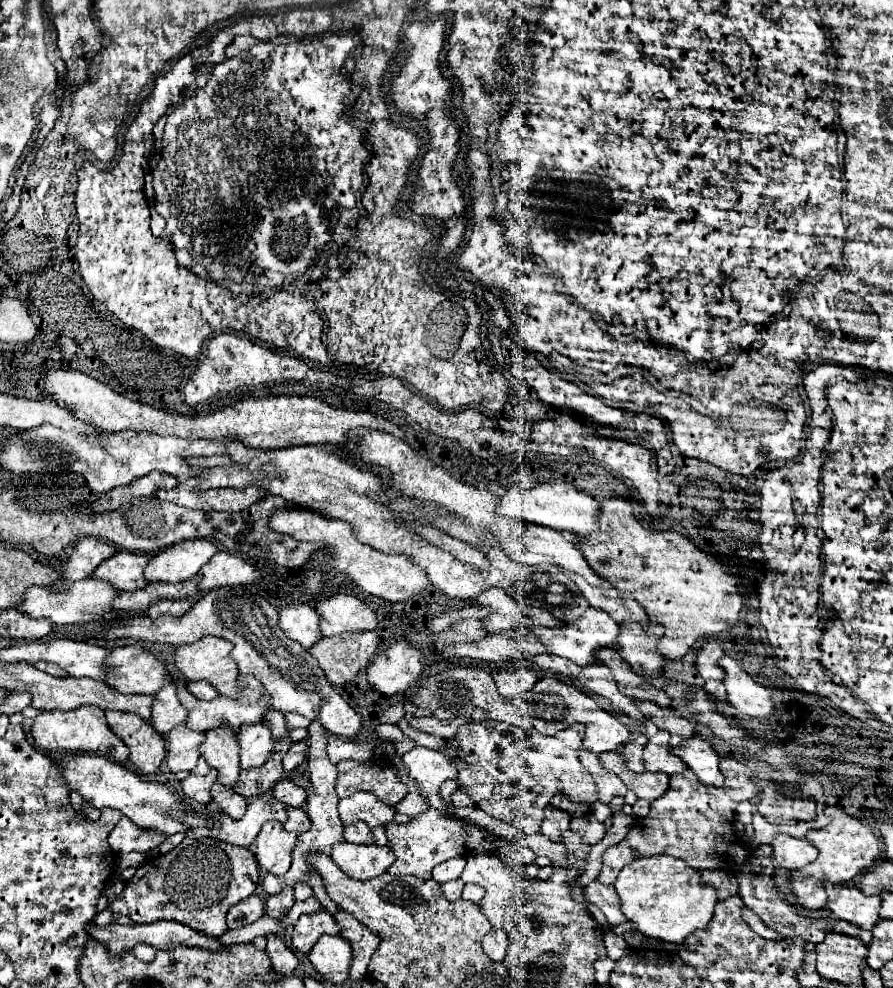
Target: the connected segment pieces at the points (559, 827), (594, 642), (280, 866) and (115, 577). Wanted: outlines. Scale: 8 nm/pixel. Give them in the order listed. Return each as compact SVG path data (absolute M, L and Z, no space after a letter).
M546 807L540 831L550 841L562 841L562 831L570 829L570 819L572 815L568 815L568 811L562 811L558 807Z
M588 609L580 619L568 621L562 629L536 629L536 635L540 637L542 643L546 643L548 651L552 655L560 655L560 657L574 661L580 667L588 667L588 665L598 665L596 653L602 651L604 647L616 649L616 641L618 641L620 631L618 631L618 625L604 611Z
M278 821L264 823L258 839L254 841L254 855L264 873L284 875L290 869L292 849L296 843L296 835L284 831Z
M118 551L114 557L100 563L100 567L92 577L108 581L120 591L136 591L148 585L144 577L144 567L148 565L148 559L150 555L144 553Z

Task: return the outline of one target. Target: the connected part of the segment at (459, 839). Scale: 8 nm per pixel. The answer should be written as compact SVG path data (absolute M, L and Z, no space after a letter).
M444 781L440 785L440 797L446 805L446 809L436 809L428 807L426 811L410 817L408 823L402 825L388 825L386 827L386 837L388 837L388 847L396 853L396 861L392 867L388 867L388 873L402 873L402 875L416 875L420 879L430 879L432 869L448 861L452 857L470 857L470 855L494 855L500 857L502 863L514 865L514 867L526 867L536 861L536 855L530 847L520 847L516 841L508 841L502 837L496 837L492 831L478 827L476 823L468 823L462 817L456 817L450 813L452 805L452 793L458 789L456 781Z

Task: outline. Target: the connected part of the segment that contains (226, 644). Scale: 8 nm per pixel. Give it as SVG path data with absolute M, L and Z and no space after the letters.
M206 635L190 645L180 645L176 651L176 667L184 673L184 677L188 681L208 681L216 687L218 693L228 695L228 697L238 697L240 695L240 685L238 685L238 677L240 671L234 663L234 659L230 657L232 651L232 643L224 637L212 637Z

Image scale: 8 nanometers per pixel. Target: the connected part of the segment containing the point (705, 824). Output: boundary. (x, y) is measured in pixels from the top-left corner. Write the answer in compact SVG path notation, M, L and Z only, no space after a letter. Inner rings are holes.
M728 756L721 758L719 768L725 778L722 789L702 785L690 769L686 770L686 773L670 775L668 791L660 799L652 801L648 817L636 819L628 835L620 843L606 849L606 853L602 855L602 871L598 875L598 881L604 885L614 885L624 865L632 863L638 857L650 855L672 855L684 859L696 871L726 869L736 873L736 869L740 869L740 873L744 875L754 875L750 867L752 849L746 843L726 839L742 839L732 827L735 808L740 802L749 800L760 789L752 785L748 767L736 759ZM692 783L700 785L692 789ZM748 793L751 793L749 798Z

